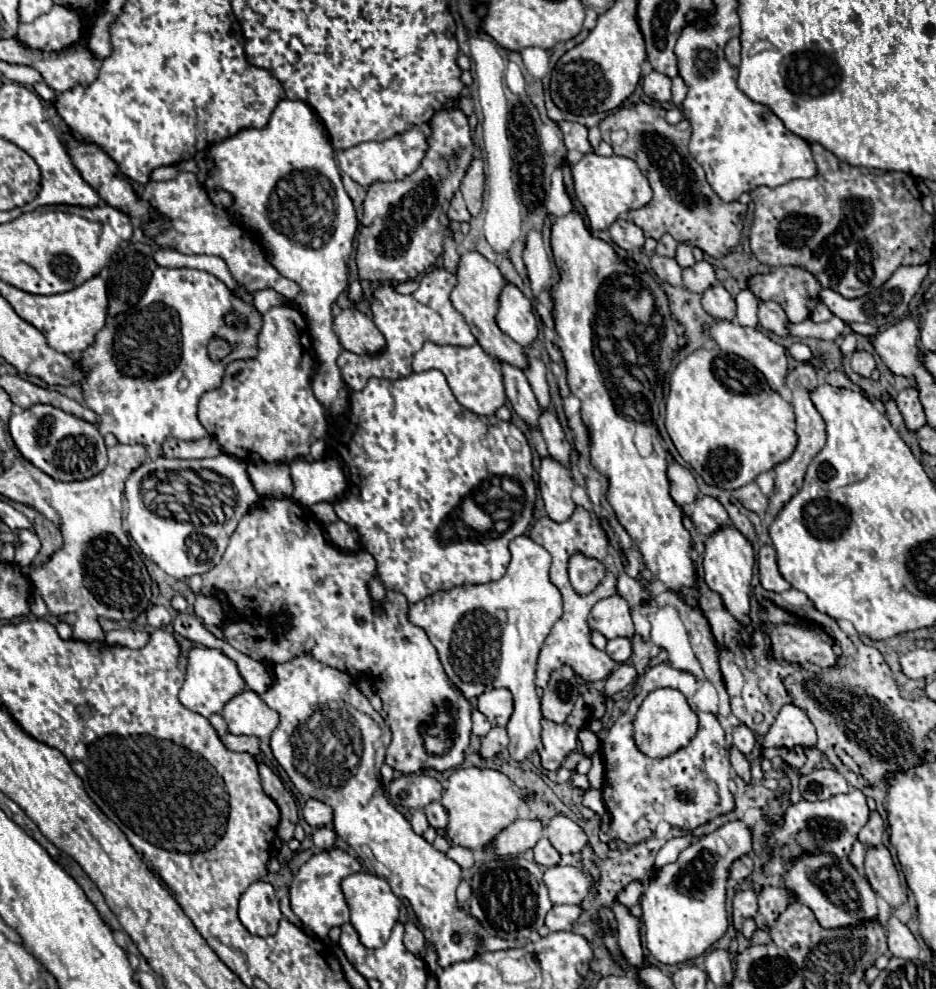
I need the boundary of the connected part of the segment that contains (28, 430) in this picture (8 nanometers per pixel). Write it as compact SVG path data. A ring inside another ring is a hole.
M35 404L9 420L9 432L19 448L19 452L45 474L71 482L95 476L107 466L107 448L99 428L87 420L63 412L61 408L49 404Z

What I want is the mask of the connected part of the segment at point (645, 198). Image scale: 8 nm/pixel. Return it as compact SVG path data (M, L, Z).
M585 154L573 166L575 178L575 192L579 202L585 206L591 230L607 230L617 218L625 216L629 210L643 208L651 200L651 188L647 178L641 174L637 164L623 156L599 156L599 154Z

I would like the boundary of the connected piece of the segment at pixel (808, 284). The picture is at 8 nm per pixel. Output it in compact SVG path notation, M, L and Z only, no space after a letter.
M781 266L749 278L749 290L763 302L777 302L787 312L789 322L799 324L805 322L819 304L821 284L817 284L817 278L805 272L805 268Z

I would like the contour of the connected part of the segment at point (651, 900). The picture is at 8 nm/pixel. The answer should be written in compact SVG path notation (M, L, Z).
M735 820L699 838L687 846L675 862L657 870L639 902L643 910L645 944L655 960L663 964L693 960L725 934L729 926L725 910L729 868L733 860L749 854L749 850L751 830L741 820Z

